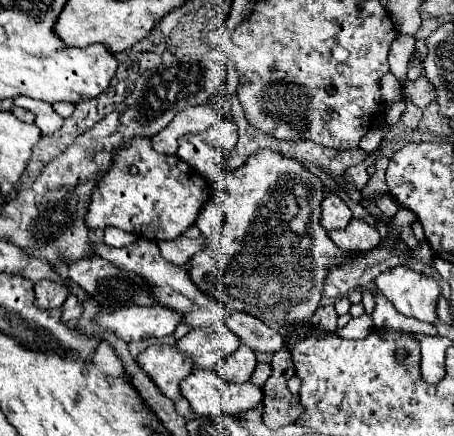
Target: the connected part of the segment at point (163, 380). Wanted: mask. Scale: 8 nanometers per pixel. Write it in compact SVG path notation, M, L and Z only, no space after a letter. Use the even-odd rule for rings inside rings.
M152 345L142 351L136 361L168 399L180 397L180 381L192 371L190 361L186 361L172 345Z

